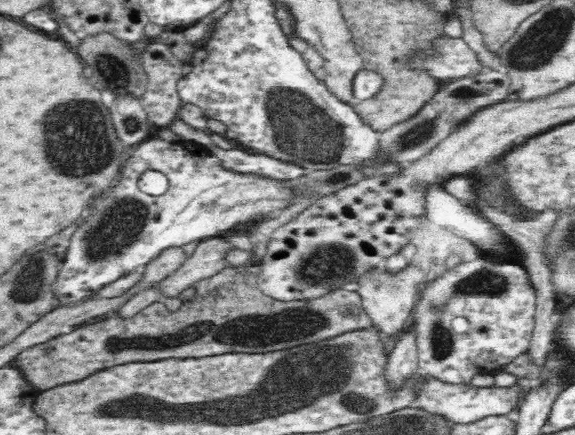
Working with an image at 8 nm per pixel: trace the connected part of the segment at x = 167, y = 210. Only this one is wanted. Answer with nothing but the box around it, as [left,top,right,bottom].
[54,136,292,306]

